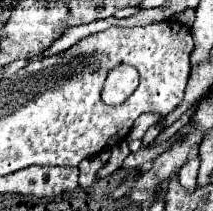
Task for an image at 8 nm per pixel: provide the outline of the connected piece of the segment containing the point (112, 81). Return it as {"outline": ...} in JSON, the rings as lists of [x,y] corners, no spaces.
{"outline":[[[121,64],[121,66],[115,66],[109,72],[101,96],[103,96],[103,100],[107,104],[121,104],[121,102],[125,102],[133,94],[137,84],[139,84],[137,70],[133,66]]]}

